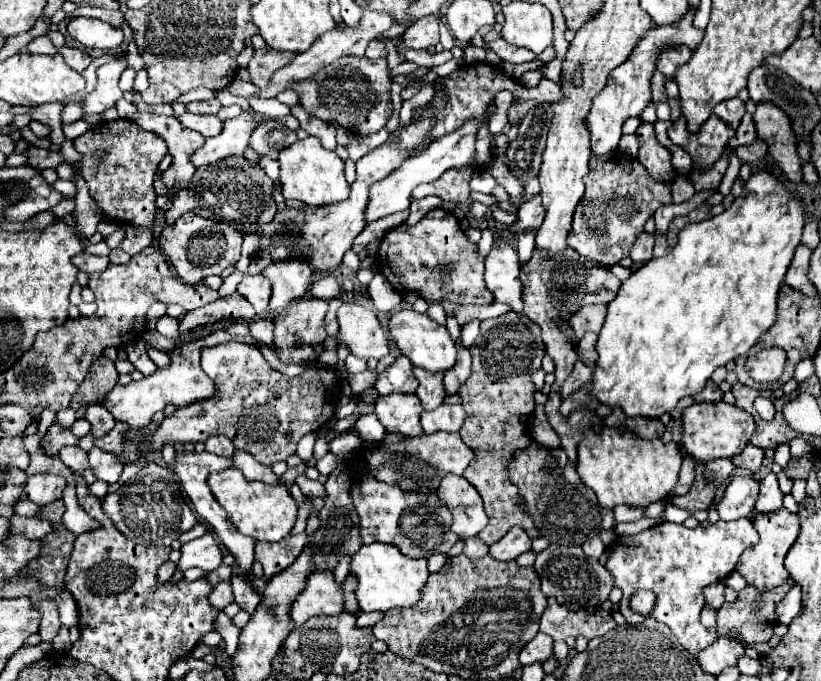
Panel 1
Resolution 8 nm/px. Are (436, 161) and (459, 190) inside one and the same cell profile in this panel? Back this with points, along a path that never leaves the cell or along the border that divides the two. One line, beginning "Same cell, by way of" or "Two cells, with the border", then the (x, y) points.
Two cells, with the border (412, 199), (413, 190), (417, 186), (436, 182), (437, 178), (440, 178), (447, 170), (462, 167), (475, 168)

